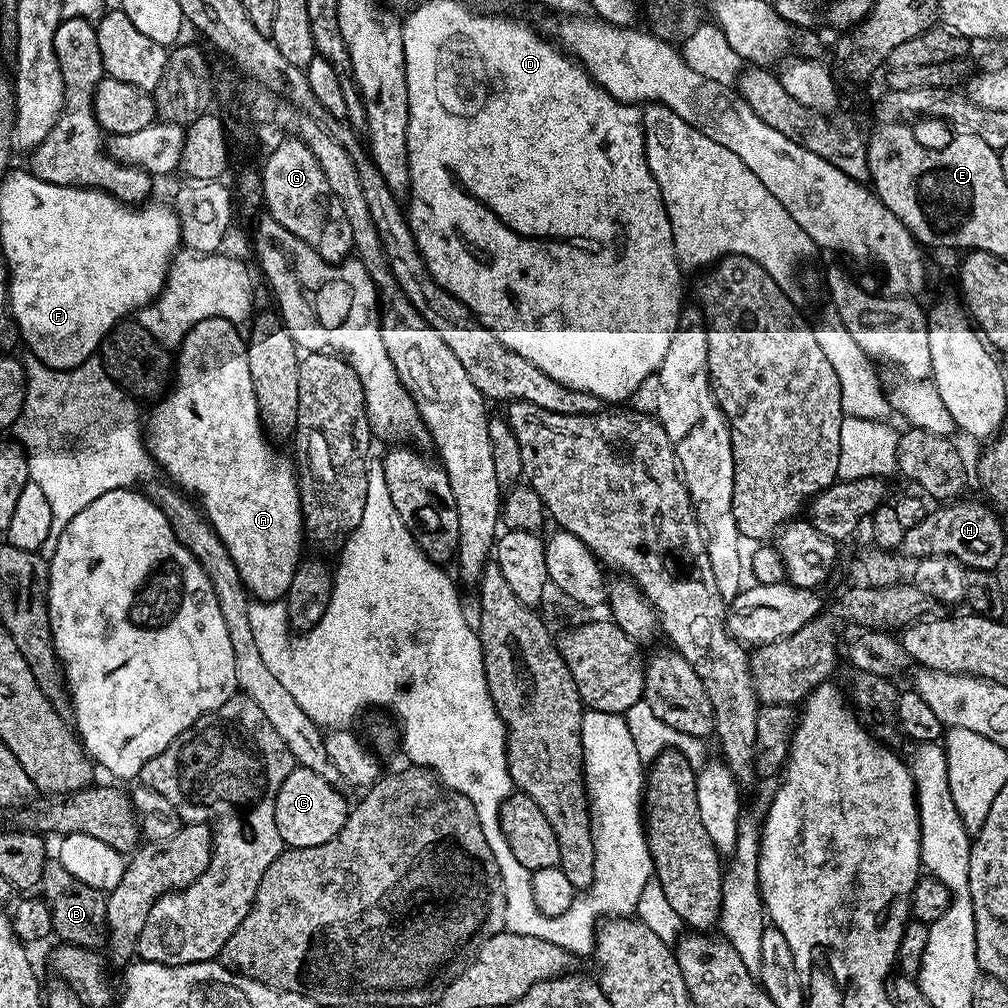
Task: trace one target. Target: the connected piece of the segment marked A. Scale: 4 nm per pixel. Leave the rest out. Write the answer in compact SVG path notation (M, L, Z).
M206 318L206 322L198 322L184 336L178 351L174 356L174 379L163 396L159 397L151 405L152 413L146 416L146 443L157 465L165 472L167 479L179 488L179 491L198 501L208 523L215 530L218 538L226 546L238 574L242 578L244 587L257 601L265 600L283 601L290 590L290 582L294 582L296 568L302 559L304 544L306 545L306 533L304 530L304 514L300 509L300 491L296 481L296 469L293 461L284 456L278 456L272 449L273 441L269 439L260 422L260 411L258 402L254 398L254 382L250 378L250 362L248 361L248 346L241 329L231 324L226 318Z

